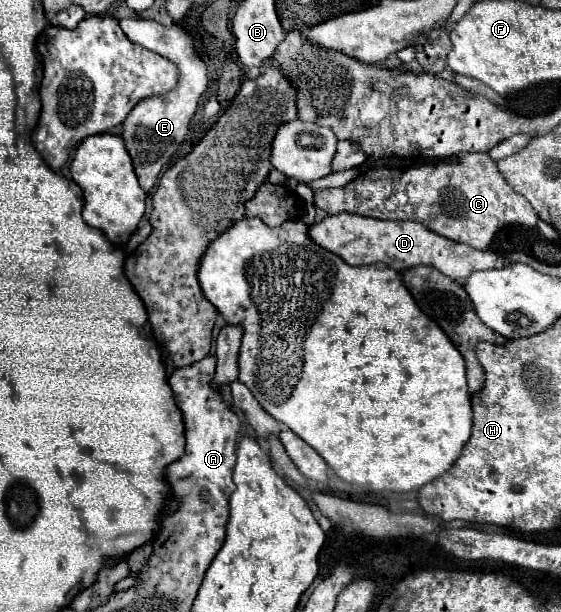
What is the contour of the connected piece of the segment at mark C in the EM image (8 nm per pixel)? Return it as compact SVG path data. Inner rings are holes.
M466 153L454 159L426 163L410 169L370 169L362 175L358 175L354 181L350 181L344 187L336 189L318 189L314 191L314 205L328 215L338 213L356 213L364 217L374 219L390 219L390 221L416 221L428 227L430 231L456 241L470 245L474 249L488 249L492 243L492 237L498 229L510 223L520 223L526 227L536 227L538 215L528 203L528 199L520 193L516 193L500 175L496 163L488 157L488 153Z

